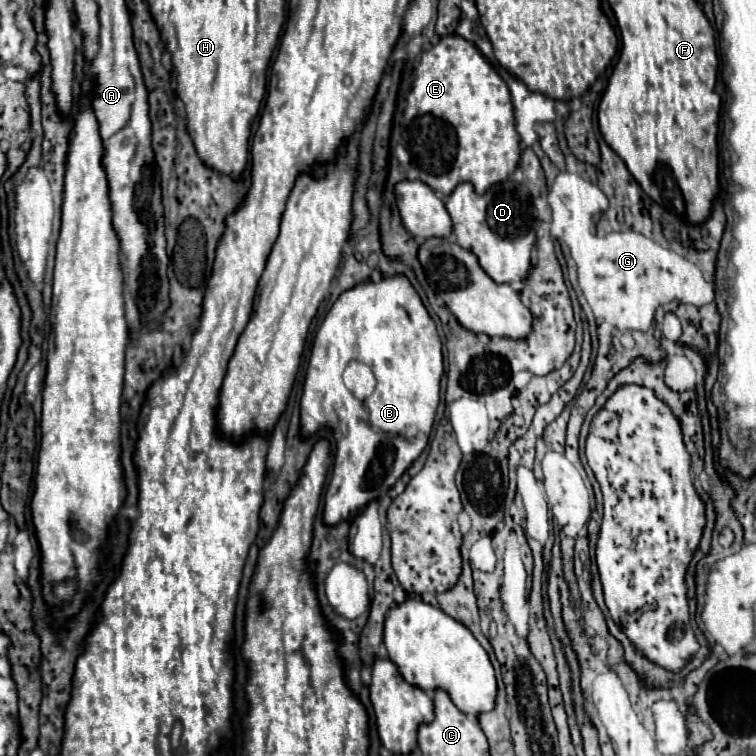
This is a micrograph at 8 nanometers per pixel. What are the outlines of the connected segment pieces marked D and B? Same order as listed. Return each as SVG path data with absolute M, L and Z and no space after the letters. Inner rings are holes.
M505 181L489 189L485 195L477 195L471 183L461 183L445 201L445 207L453 219L453 231L457 235L457 243L473 251L479 257L481 267L495 283L513 283L523 281L531 269L531 251L535 247L535 229L533 229L533 211L531 197L525 185L517 185L513 181Z
M405 275L383 277L379 283L363 281L339 295L315 335L301 397L303 435L313 435L319 427L329 425L335 431L337 441L335 465L331 475L333 479L329 481L325 493L325 523L335 525L351 513L363 509L373 499L381 499L389 491L389 487L393 487L395 481L421 455L433 429L439 405L441 377L443 353L435 321L427 313L419 293L413 289ZM353 359L369 365L375 373L377 387L367 399L357 399L343 383L343 369Z

